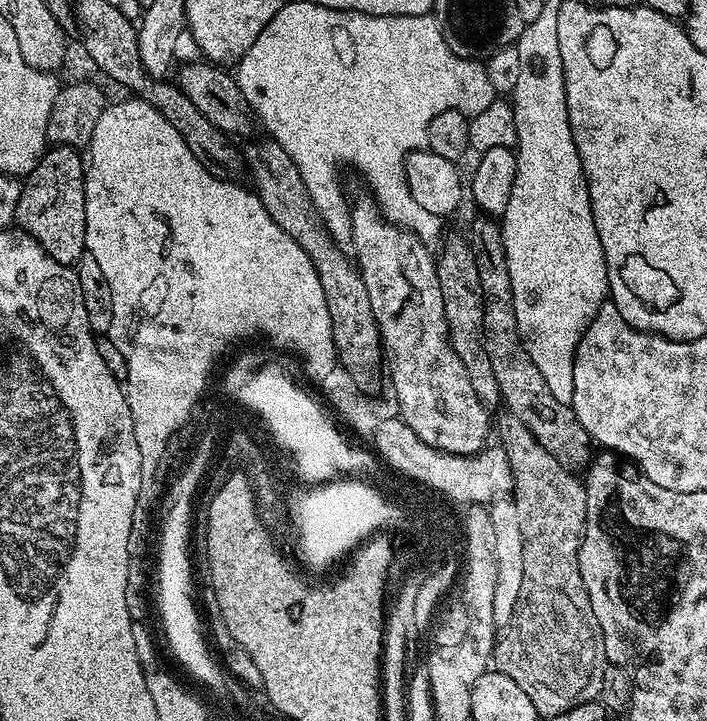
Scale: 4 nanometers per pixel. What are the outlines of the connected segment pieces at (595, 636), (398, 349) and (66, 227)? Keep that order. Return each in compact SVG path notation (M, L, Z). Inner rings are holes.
M504 414L500 420L499 447L508 455L514 479L514 499L518 510L518 523L522 530L522 590L516 607L514 623L510 630L504 630L496 637L494 664L505 672L518 686L540 692L549 692L561 700L561 705L591 704L602 690L605 668L609 667L606 646L602 642L602 630L598 618L594 618L594 606L586 594L582 574L578 566L580 543L586 526L586 490L584 481L575 471L569 470L550 454L514 418Z
M370 198L353 203L350 215L350 244L356 247L354 260L366 282L370 306L386 349L386 372L388 368L392 375L392 388L396 391L394 400L400 416L426 446L438 452L465 458L483 452L489 443L490 412L478 402L470 378L466 378L466 369L452 349L442 286L438 286L436 261L433 253L428 253L431 252L429 245L407 228L389 224Z
M52 146L41 156L36 169L23 181L14 224L40 243L54 262L75 265L86 255L85 161L74 148Z

